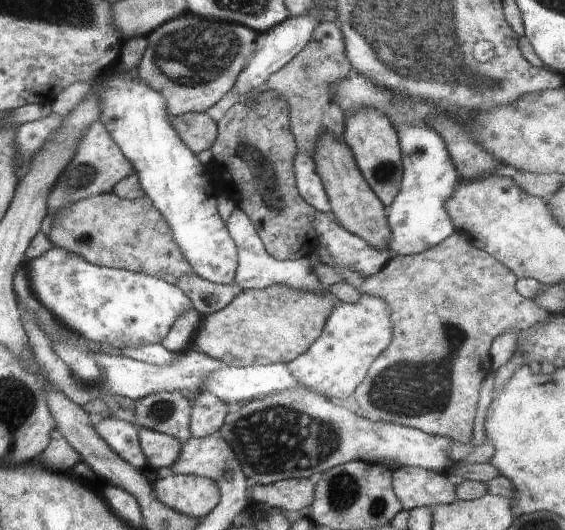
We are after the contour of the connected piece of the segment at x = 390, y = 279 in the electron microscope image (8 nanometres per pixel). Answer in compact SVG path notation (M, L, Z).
M456 232L422 254L404 256L390 250L388 264L358 288L361 294L382 298L390 306L394 328L390 346L372 362L366 378L353 392L358 412L374 422L417 428L470 446L480 384L493 370L490 349L494 338L506 330L530 329L549 317L532 299L518 294L516 282L517 276L512 270Z

